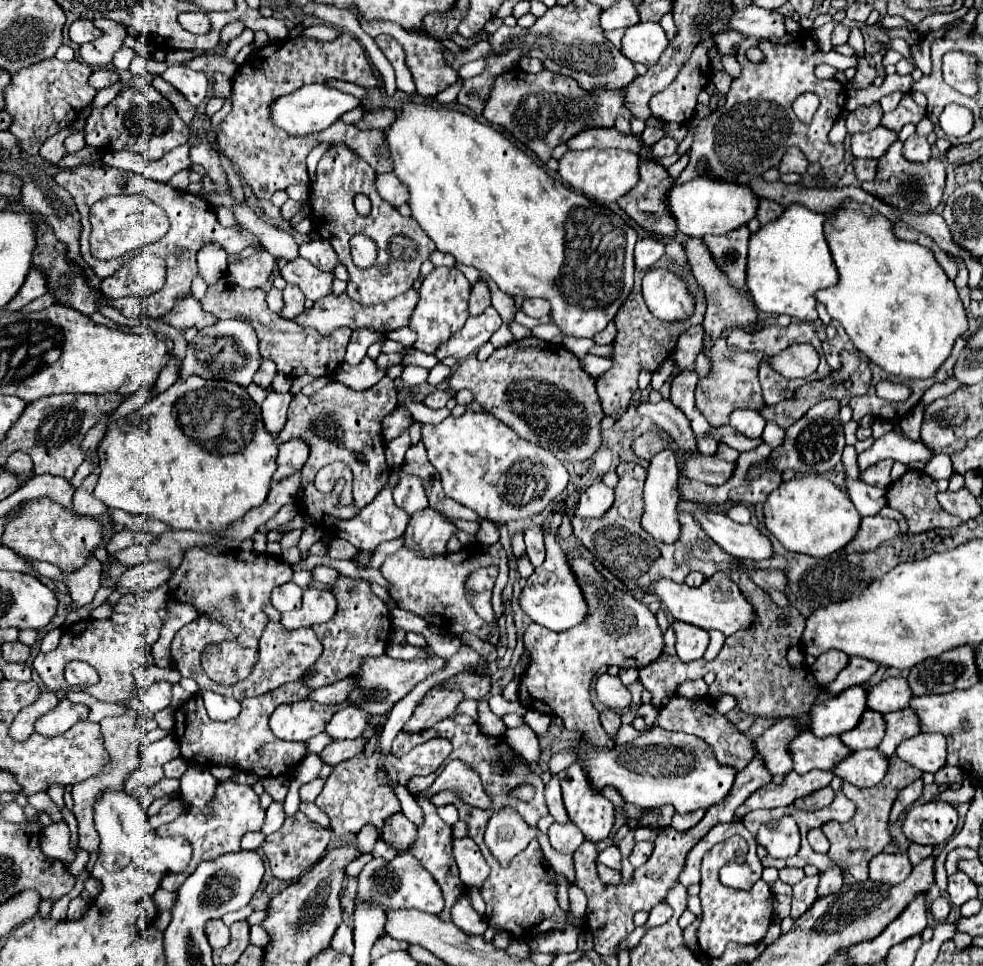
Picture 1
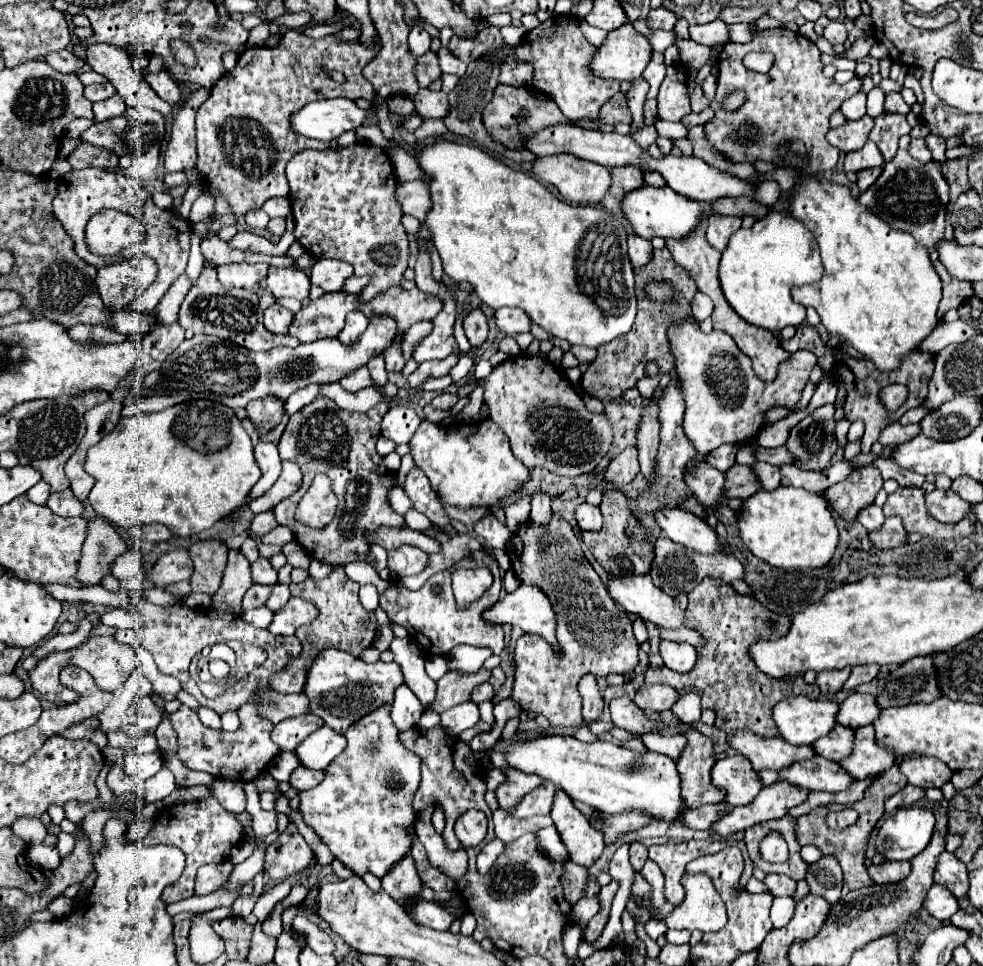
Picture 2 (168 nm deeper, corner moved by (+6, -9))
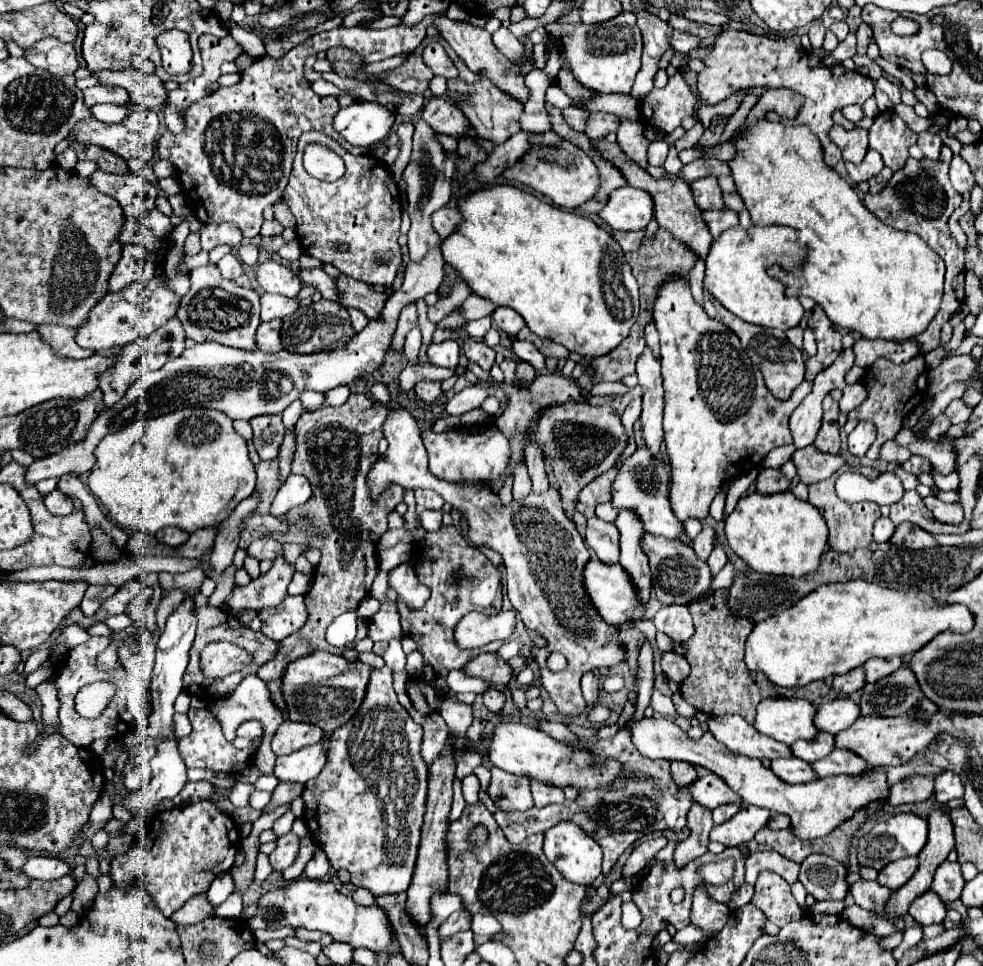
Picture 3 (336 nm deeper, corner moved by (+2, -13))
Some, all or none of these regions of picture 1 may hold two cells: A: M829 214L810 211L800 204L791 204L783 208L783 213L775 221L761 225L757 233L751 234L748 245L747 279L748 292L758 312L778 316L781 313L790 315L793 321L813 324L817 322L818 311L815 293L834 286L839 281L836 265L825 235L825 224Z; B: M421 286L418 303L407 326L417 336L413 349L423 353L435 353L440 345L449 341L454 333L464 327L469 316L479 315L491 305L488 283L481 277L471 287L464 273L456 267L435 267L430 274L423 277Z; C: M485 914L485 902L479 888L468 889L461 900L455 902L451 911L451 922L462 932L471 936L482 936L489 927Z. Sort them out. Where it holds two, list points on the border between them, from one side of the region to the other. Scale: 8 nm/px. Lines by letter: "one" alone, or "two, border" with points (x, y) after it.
A: one
B: two, border (471, 287), (468, 297), (468, 312), (470, 315)
C: two, border (468, 893), (471, 906), (483, 915)

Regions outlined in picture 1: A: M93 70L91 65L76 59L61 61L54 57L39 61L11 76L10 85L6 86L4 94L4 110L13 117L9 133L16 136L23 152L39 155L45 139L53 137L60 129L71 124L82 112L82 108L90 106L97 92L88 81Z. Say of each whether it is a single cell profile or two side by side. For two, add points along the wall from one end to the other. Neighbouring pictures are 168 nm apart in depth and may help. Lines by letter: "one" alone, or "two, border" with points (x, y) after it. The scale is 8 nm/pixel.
A: one

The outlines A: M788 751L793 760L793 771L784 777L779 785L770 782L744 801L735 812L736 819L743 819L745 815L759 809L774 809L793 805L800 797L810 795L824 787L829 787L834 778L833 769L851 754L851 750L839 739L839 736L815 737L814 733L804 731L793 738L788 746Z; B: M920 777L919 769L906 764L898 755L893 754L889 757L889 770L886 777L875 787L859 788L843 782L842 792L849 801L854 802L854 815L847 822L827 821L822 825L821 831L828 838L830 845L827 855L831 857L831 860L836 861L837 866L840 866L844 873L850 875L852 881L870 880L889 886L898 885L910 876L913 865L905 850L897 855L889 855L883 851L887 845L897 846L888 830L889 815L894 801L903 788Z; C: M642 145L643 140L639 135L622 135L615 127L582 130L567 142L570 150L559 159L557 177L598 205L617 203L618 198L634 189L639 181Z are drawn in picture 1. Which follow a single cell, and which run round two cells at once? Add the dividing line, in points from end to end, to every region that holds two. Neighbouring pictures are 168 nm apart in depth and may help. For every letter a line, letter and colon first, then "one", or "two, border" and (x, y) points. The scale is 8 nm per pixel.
A: two, border (793, 771), (800, 774), (813, 769), (830, 770), (832, 772)
B: two, border (883, 852), (879, 852), (869, 861), (869, 879)
C: two, border (570, 150), (588, 147), (615, 147), (634, 151), (638, 154)

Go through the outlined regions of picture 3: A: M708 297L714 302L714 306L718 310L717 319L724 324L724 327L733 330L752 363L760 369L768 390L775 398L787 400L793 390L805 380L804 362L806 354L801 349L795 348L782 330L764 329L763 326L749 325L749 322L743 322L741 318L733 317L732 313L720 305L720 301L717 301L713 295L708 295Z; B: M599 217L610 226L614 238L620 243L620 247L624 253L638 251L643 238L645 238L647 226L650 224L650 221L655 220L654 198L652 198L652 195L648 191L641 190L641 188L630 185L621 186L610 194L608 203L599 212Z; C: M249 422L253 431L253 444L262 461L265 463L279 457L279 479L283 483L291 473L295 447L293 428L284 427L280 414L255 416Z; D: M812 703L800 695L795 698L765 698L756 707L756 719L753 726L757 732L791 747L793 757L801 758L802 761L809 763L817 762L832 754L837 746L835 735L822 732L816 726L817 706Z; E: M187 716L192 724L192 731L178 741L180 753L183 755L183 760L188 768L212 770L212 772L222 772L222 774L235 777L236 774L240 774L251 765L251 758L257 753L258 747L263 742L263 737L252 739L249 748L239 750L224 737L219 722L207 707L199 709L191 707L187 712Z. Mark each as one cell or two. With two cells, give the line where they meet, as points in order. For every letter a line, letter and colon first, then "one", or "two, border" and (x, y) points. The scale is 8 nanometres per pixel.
A: one
B: two, border (644, 231), (614, 230), (612, 232)
C: two, border (288, 429), (283, 435), (279, 446), (279, 456)
D: two, border (821, 731), (810, 740), (797, 740), (791, 747)
E: one

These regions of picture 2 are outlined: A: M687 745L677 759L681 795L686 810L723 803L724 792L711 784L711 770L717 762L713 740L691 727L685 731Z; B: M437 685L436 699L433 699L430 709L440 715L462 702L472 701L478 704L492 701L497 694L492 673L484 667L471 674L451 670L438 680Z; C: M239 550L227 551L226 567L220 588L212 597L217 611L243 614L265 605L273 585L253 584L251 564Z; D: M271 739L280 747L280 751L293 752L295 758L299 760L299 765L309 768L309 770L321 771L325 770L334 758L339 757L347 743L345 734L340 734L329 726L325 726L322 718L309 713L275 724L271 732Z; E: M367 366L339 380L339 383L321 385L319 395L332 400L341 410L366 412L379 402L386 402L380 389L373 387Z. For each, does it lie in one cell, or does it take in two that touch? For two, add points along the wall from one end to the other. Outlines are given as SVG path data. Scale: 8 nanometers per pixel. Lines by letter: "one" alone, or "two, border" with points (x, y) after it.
A: one
B: two, border (491, 680), (480, 683), (471, 692), (471, 700)
C: two, border (253, 584), (243, 594), (240, 603), (242, 611)
D: two, border (324, 725), (310, 733), (293, 751)
E: two, border (338, 383), (348, 391), (353, 392), (371, 386)

